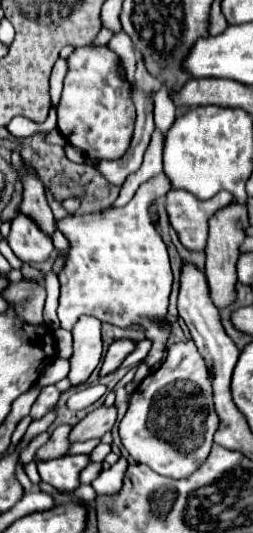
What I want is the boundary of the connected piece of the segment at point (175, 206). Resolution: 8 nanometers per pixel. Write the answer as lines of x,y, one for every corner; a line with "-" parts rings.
171,190
166,196
168,222
176,230
178,240
190,252
200,252
206,248
208,220
222,208
234,202
230,192
222,190
210,200
198,200
184,190

